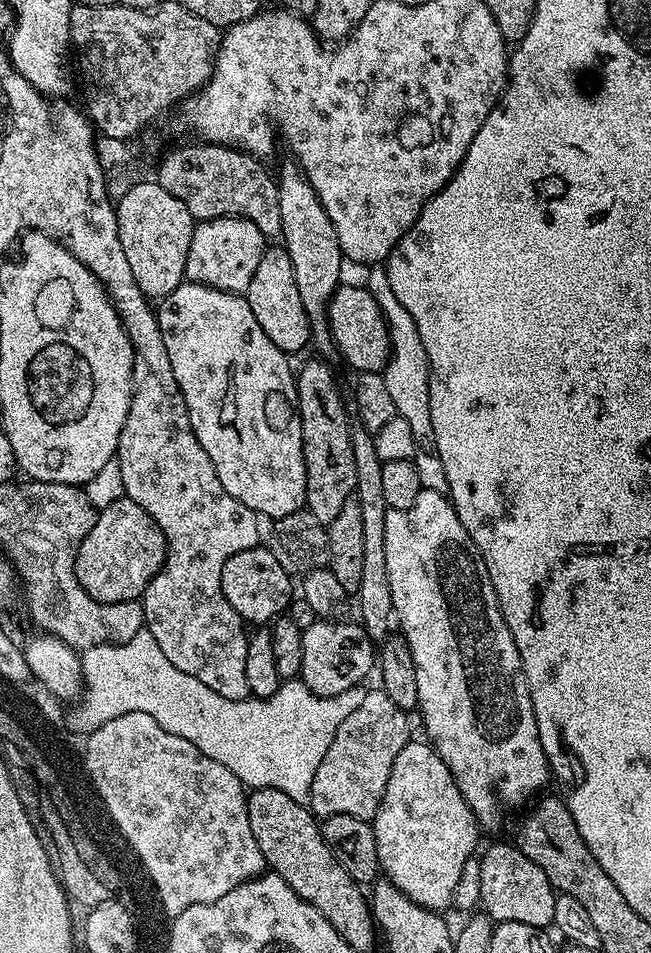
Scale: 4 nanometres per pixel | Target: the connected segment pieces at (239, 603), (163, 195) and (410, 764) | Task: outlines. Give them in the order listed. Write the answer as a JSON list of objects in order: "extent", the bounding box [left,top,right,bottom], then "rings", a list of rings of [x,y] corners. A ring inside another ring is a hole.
[{"extent":[222,546,294,626],"rings":[[[257,546],[234,554],[226,566],[222,566],[222,594],[241,620],[252,626],[264,626],[275,621],[292,603],[294,580],[268,546]]]},{"extent":[115,182,194,298],"rings":[[[155,182],[136,184],[124,192],[121,200],[115,201],[116,221],[118,222],[118,238],[122,242],[122,251],[130,261],[130,270],[134,270],[136,284],[149,298],[163,298],[169,296],[178,285],[185,283],[186,254],[190,254],[190,238],[194,221],[190,210],[170,190],[162,190],[162,186]]]},{"extent":[371,742,482,912],"rings":[[[409,742],[399,750],[371,826],[378,846],[380,872],[406,898],[432,912],[440,912],[453,903],[462,866],[474,856],[482,832],[446,762],[442,762],[431,743],[423,743]],[[386,812],[398,814],[402,829]]]}]

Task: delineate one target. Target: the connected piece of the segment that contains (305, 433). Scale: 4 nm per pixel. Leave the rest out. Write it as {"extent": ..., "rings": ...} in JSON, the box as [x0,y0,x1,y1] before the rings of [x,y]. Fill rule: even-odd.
{"extent":[295,358,356,525],"rings":[[[315,358],[304,364],[295,373],[296,377],[296,409],[300,411],[302,422],[302,450],[306,462],[306,498],[304,503],[310,514],[318,518],[318,522],[328,525],[338,518],[346,498],[353,496],[356,490],[356,467],[354,466],[354,446],[352,445],[353,425],[348,424],[348,412],[344,409],[344,396],[340,393],[340,384],[336,381],[336,372],[324,358]]]}

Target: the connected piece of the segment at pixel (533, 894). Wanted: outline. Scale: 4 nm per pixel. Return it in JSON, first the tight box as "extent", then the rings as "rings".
{"extent":[479,843,557,930],"rings":[[[515,843],[492,844],[479,857],[482,868],[479,907],[483,915],[496,924],[522,922],[526,926],[544,930],[552,924],[557,891],[526,854]]]}

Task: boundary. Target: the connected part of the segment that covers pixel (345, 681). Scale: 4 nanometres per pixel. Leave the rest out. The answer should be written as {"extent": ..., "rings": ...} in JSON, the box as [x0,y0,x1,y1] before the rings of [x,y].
{"extent":[299,619,378,696],"rings":[[[317,619],[314,626],[303,629],[302,638],[302,670],[299,679],[307,688],[319,696],[342,694],[342,690],[350,690],[365,683],[368,675],[373,675],[374,665],[378,660],[378,652],[374,642],[368,637],[363,624],[353,622],[337,622],[335,620]]]}

